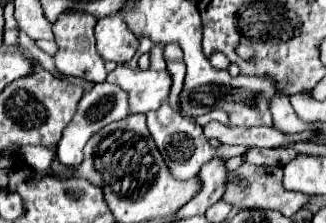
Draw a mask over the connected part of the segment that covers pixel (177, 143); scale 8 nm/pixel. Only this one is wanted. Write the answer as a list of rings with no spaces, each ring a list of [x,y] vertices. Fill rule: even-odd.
[[[163,103],[159,109],[147,113],[147,127],[149,127],[149,133],[151,133],[159,153],[165,159],[165,165],[169,167],[171,177],[179,179],[179,181],[193,179],[199,173],[199,169],[205,163],[209,163],[211,159],[215,159],[215,157],[237,157],[241,156],[241,153],[245,153],[248,149],[247,146],[243,145],[219,145],[219,147],[211,147],[207,137],[203,135],[203,129],[199,125],[195,125],[193,121],[189,121],[187,117],[183,119],[183,115],[179,115],[179,111],[175,111],[167,103]]]

